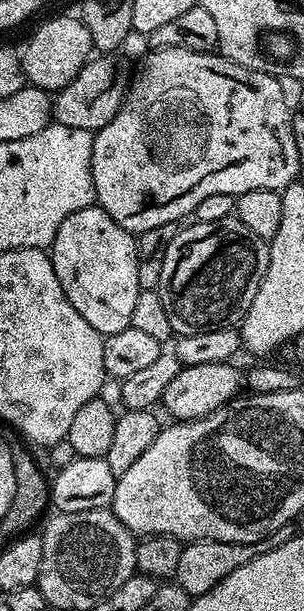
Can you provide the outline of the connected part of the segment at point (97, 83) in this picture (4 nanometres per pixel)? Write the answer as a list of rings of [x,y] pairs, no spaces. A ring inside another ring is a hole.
[[[100,53],[89,58],[88,64],[62,90],[55,92],[52,101],[52,118],[70,129],[86,129],[93,133],[102,130],[114,113],[124,104],[134,78],[134,67],[120,53]]]

